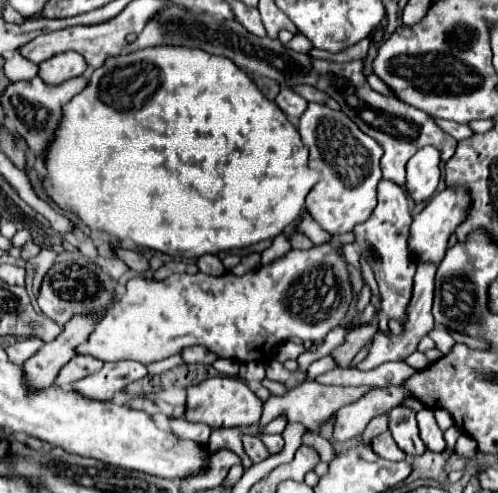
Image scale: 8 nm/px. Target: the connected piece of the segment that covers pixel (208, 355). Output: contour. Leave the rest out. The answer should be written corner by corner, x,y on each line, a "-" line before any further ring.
190,346
190,348
182,350
182,358
186,364
212,364
218,356
214,352
210,352
208,348

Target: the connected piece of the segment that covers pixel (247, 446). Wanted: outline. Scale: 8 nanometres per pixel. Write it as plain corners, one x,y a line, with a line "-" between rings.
244,436
242,440
244,440
244,452
252,460
252,464
258,464
270,456
270,452
266,450
266,446
260,440
254,440
252,436

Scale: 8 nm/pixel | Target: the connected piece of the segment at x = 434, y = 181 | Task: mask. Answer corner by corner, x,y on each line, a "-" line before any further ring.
424,146
410,158
406,170
408,198
416,204
428,200
440,182
440,152
434,146

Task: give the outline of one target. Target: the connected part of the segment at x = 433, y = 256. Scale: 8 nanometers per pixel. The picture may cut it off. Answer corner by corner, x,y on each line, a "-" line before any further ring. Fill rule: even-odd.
444,188
442,192
434,194
424,210
414,216
412,228
410,228
410,248
416,252
416,260
436,260
436,264
446,254
448,238
454,234
458,224
462,224
468,218
470,212
470,194
464,188

